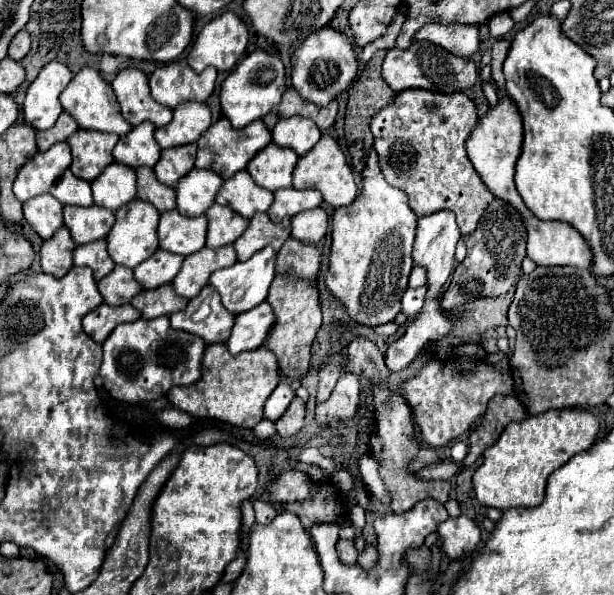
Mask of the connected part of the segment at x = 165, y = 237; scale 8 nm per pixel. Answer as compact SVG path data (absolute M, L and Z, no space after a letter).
M169 210L161 214L157 236L159 236L159 248L189 256L205 246L205 234L207 234L207 218L197 216L181 216L177 210Z

